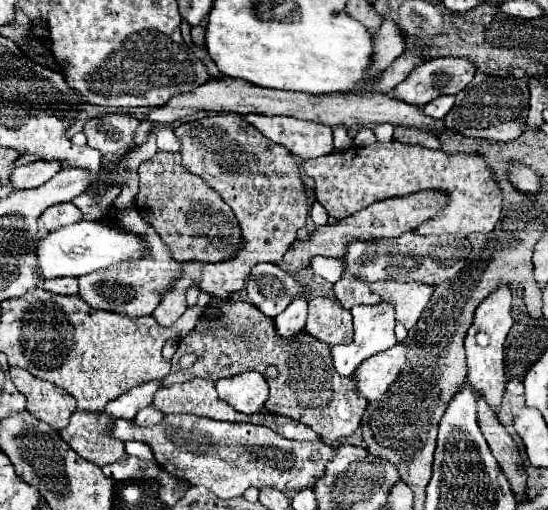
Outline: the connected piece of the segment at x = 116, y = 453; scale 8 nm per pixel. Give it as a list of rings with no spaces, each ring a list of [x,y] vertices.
[[[78,408],[72,414],[70,424],[60,432],[64,442],[76,450],[84,460],[90,460],[98,466],[112,464],[126,458],[124,442],[116,440],[110,434],[114,418],[102,412],[88,412]]]

